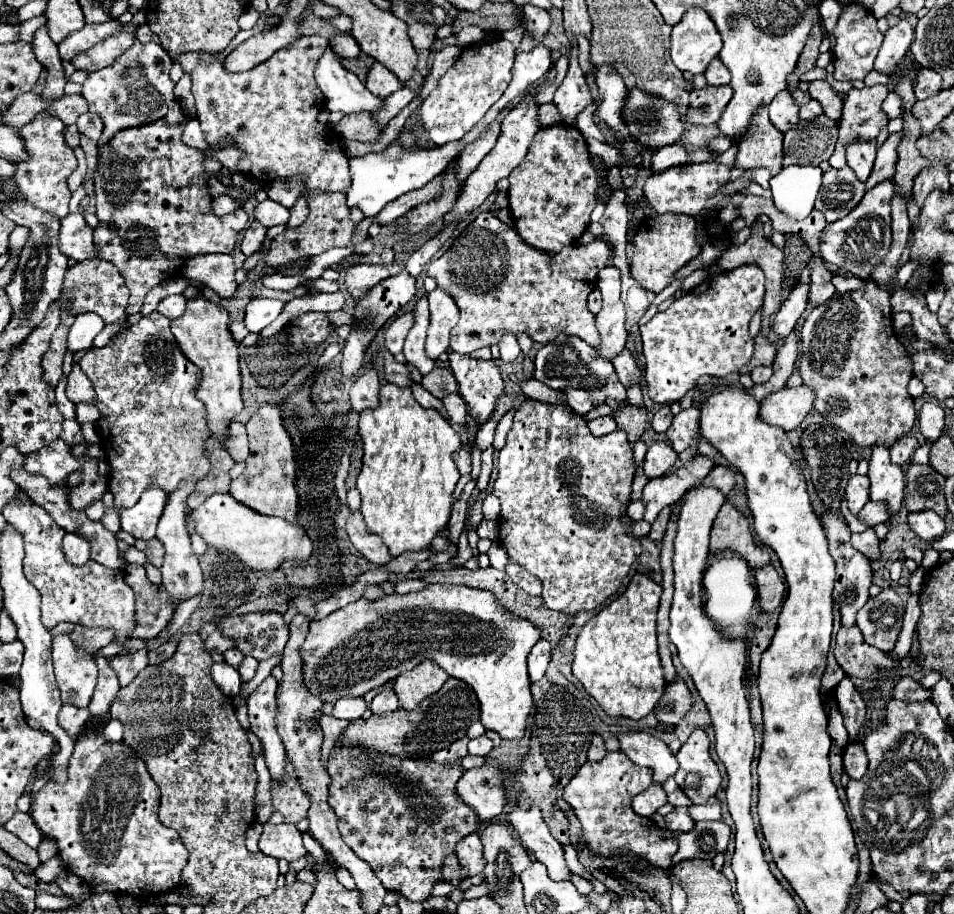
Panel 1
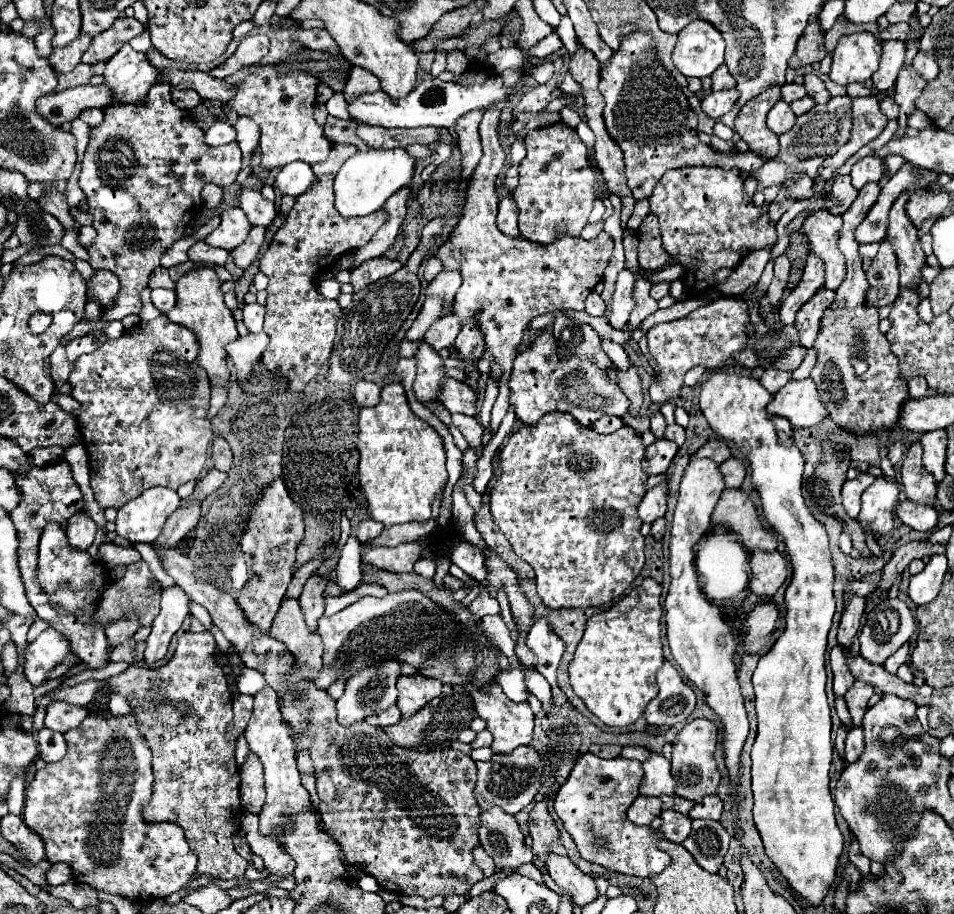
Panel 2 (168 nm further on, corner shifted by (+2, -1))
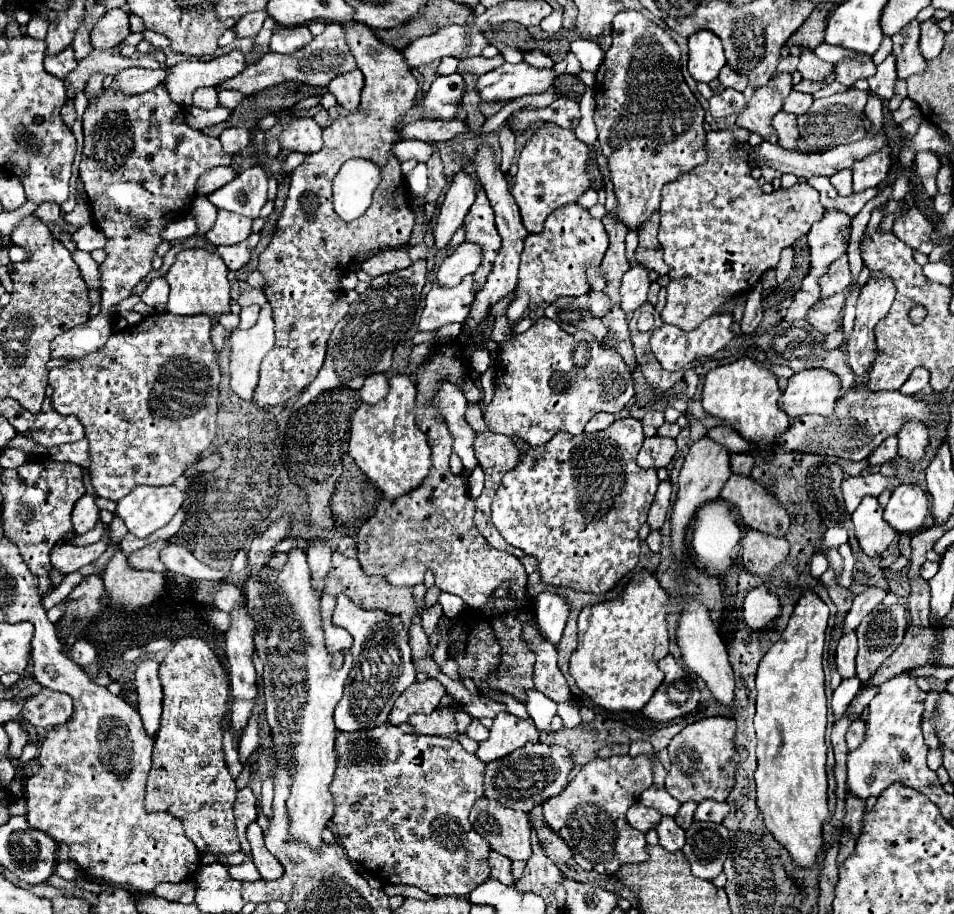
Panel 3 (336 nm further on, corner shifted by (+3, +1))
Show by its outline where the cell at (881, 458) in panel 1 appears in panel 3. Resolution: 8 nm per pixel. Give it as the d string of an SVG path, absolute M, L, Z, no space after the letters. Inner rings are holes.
M867 496L853 512L853 524L861 550L871 558L881 556L895 538L895 530L883 520L883 508L873 496Z

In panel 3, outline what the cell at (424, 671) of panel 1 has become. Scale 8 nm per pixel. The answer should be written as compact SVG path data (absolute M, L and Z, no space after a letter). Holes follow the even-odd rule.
M429 678L427 682L411 684L411 688L407 688L407 692L403 696L399 696L399 700L395 702L395 706L389 714L389 724L399 726L399 724L407 722L407 718L415 712L419 712L419 714L433 712L439 706L443 696L445 696L445 688L439 680Z

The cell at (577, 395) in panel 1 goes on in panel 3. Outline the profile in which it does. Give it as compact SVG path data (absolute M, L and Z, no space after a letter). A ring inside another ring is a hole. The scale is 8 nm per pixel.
M543 316L537 318L527 332L517 334L499 346L495 364L495 396L485 410L485 420L493 432L517 436L525 440L529 446L543 446L557 432L569 432L573 436L583 434L585 424L595 414L617 414L627 406L627 402L635 394L631 376L631 370L627 368L627 364L615 348L603 346L587 330L567 334L559 328L557 322Z

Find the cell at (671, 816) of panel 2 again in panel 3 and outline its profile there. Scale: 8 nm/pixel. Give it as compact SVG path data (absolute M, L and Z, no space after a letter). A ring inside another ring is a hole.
M671 816L661 818L657 826L657 834L659 834L659 844L669 852L677 852L685 844L685 832L675 824Z

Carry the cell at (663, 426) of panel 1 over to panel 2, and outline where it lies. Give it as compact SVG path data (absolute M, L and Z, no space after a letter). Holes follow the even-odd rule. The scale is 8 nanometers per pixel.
M654 412L654 414L650 416L650 424L652 424L652 434L654 434L656 438L664 438L666 420L664 420L664 416L662 416L660 412Z

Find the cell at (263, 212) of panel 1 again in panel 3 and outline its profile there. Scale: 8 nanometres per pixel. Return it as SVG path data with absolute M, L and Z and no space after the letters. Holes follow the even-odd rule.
M253 166L239 172L229 184L211 192L207 198L217 208L225 208L247 218L257 218L259 210L267 202L267 180L267 172L261 166Z

